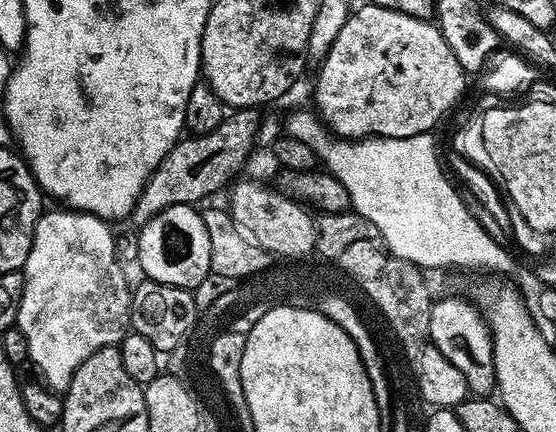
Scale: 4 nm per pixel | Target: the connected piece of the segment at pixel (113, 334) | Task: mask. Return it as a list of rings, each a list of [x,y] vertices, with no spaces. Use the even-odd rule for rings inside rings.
[[[56,208],[60,210],[48,210],[44,215],[36,218],[36,227],[32,230],[32,247],[26,256],[26,264],[22,268],[24,275],[24,291],[22,292],[22,304],[18,308],[18,316],[16,317],[16,326],[22,332],[22,336],[26,336],[26,348],[31,365],[36,365],[40,369],[39,377],[49,390],[57,392],[67,391],[68,385],[74,380],[74,372],[78,372],[78,368],[86,360],[90,360],[90,356],[94,356],[94,352],[98,352],[98,348],[106,348],[107,346],[115,346],[130,330],[130,315],[132,313],[132,290],[128,286],[128,278],[124,275],[124,270],[120,267],[120,262],[116,259],[116,238],[112,235],[112,230],[105,219],[94,216],[93,214],[84,214],[80,210],[71,208]]]

